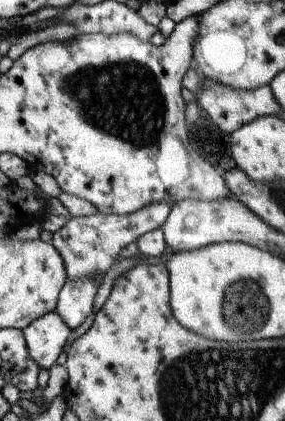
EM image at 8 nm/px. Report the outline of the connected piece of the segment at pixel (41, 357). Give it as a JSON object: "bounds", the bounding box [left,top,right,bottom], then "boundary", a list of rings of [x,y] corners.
{"bounds":[21,310,71,370],"boundary":[[[54,310],[35,318],[21,331],[28,356],[41,369],[48,370],[52,364],[61,360],[71,330]]]}

